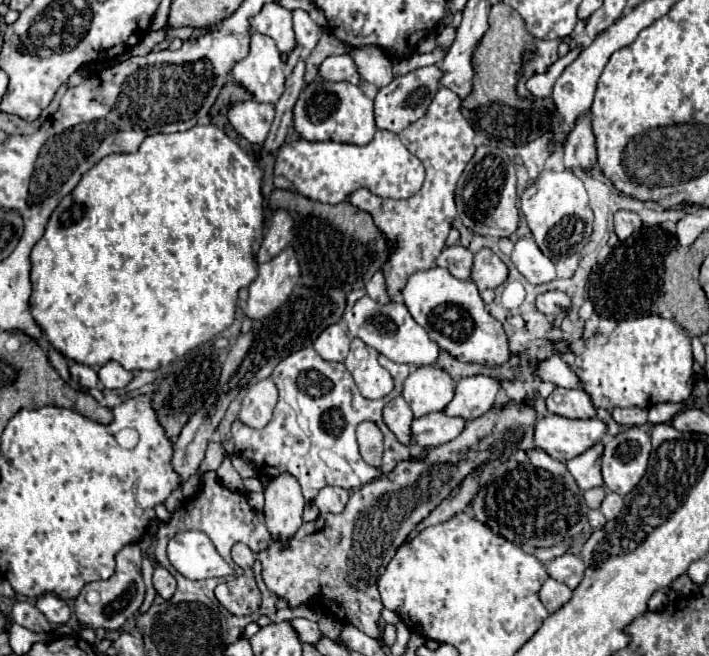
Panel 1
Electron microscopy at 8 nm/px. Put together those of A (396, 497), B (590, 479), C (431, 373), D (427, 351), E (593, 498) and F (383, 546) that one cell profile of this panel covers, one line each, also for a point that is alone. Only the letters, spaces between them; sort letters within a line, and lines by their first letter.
A F
B
C
D
E

